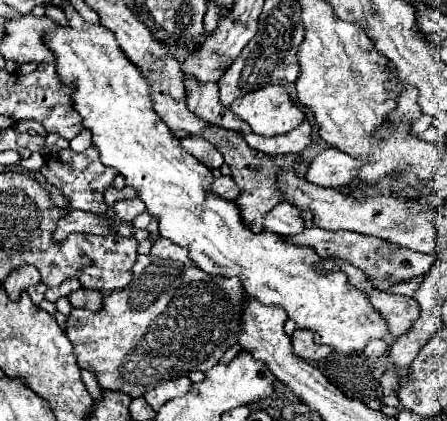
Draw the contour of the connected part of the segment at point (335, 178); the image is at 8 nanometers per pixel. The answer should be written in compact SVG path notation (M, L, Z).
M329 147L313 159L313 163L305 173L305 179L319 187L339 189L349 185L357 177L359 167L361 167L359 159L353 159L343 151L335 151L333 147Z

